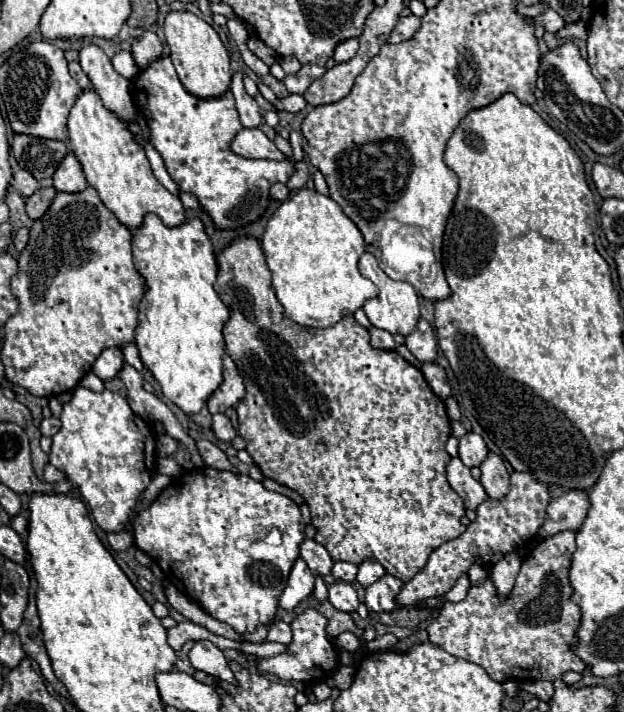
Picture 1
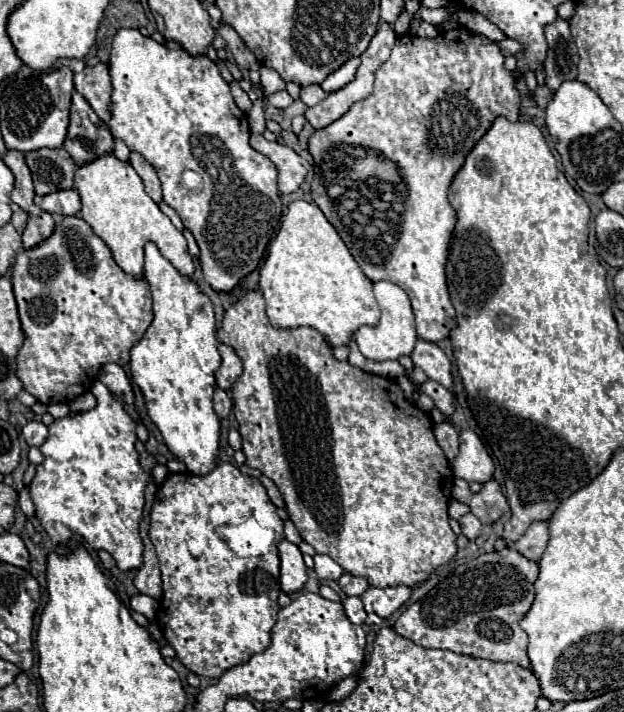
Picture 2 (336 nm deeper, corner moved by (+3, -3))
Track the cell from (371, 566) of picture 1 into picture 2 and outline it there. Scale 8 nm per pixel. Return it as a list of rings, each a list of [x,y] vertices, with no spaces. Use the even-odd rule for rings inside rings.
[[[342,574],[342,578],[340,578],[340,588],[342,588],[342,592],[346,594],[346,596],[362,596],[364,594],[364,590],[368,588],[368,582],[364,580],[364,578],[360,578],[360,576],[352,576],[352,574]]]

